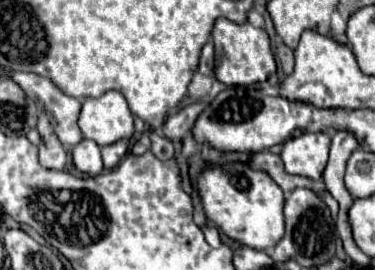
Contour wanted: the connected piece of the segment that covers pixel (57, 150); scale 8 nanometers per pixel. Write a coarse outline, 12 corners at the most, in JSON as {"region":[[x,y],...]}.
{"region":[[45,111],[39,113],[39,161],[61,171],[67,151],[57,139]]}

